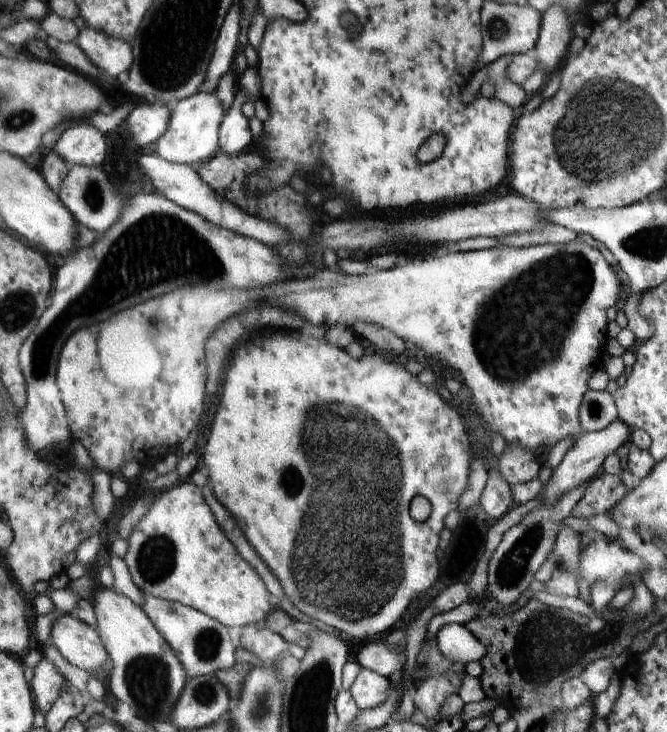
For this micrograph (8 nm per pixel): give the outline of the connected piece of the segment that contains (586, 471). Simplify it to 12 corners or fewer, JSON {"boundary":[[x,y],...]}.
{"boundary":[[615,420],[584,432],[546,484],[541,507],[596,476],[604,459],[630,443],[632,428]]}

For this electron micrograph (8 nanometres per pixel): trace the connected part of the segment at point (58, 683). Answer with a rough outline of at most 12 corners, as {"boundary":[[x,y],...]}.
{"boundary":[[43,658],[31,683],[38,710],[46,714],[59,697],[66,678]]}

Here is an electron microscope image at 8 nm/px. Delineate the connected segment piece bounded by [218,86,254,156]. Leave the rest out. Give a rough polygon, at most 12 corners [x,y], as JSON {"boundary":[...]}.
{"boundary":[[238,86],[219,124],[219,152],[236,156],[253,142]]}

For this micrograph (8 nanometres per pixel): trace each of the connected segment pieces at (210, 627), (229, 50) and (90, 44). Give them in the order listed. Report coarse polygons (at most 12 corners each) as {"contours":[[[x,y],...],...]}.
{"contours":[[[141,591],[141,607],[190,678],[230,670],[227,626]],[[240,5],[221,26],[201,90],[214,93],[234,69],[239,52]],[[86,27],[75,43],[103,76],[126,84],[133,63],[126,41]]]}

